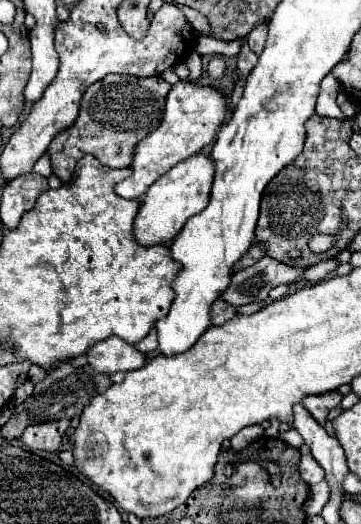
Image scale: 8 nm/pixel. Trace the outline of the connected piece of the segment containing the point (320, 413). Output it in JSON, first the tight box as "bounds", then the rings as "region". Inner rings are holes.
{"bounds":[302,392,342,424],"region":[[[326,392],[326,396],[306,396],[306,400],[302,400],[302,404],[318,420],[318,424],[324,424],[328,412],[332,408],[336,408],[340,402],[342,402],[342,394],[340,392]]]}

